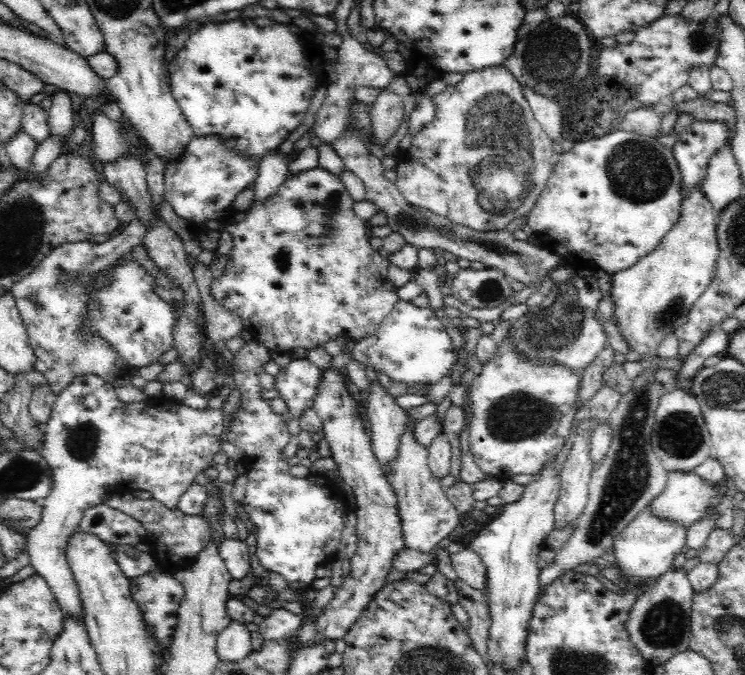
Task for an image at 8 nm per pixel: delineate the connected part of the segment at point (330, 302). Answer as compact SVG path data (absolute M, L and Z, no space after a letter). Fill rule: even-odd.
M315 167L309 170L300 171L297 174L290 175L278 187L278 190L265 201L260 201L254 206L250 206L246 212L246 218L242 222L229 220L229 224L224 230L232 235L234 248L228 258L228 264L218 280L213 278L213 284L210 292L223 308L229 312L234 312L242 318L245 331L252 334L252 338L258 343L262 343L268 351L277 353L287 353L291 355L294 348L302 347L305 350L312 350L323 346L329 340L337 336L346 336L350 340L360 340L366 336L373 335L380 328L380 324L392 312L392 308L399 302L397 289L393 287L388 279L388 270L390 268L387 258L382 258L378 250L372 248L369 244L369 225L368 222L361 220L352 210L354 201L346 190L344 183L340 180L339 175L332 174L325 168Z

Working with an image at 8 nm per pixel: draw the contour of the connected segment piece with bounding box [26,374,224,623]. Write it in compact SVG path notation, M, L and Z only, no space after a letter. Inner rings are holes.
M88 374L74 376L71 384L57 394L50 420L43 426L44 440L39 450L51 470L53 483L46 498L42 499L41 520L26 535L26 550L30 564L36 569L35 574L42 576L48 583L63 615L73 616L82 623L82 601L66 559L66 542L79 529L84 512L104 502L110 494L131 493L135 490L146 490L152 494L152 499L172 510L176 509L180 495L194 483L196 474L208 468L214 454L220 452L224 430L222 407L200 410L169 400L161 406L126 404L117 398L115 390L116 385L110 386L102 378Z

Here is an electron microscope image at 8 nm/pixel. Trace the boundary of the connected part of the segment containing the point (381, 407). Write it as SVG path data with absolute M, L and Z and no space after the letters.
M372 382L368 388L367 414L370 420L370 443L374 457L382 465L382 471L389 480L385 466L395 459L401 436L407 427L407 415L388 394L380 382Z

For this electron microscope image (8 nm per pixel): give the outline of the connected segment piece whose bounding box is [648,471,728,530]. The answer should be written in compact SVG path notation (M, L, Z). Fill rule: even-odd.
M669 471L666 488L662 490L662 494L658 498L654 498L648 507L650 507L653 516L661 520L667 520L667 522L682 524L688 530L692 524L696 524L698 520L705 517L704 514L708 512L706 508L718 506L722 502L722 498L724 498L726 492L728 492L728 488L724 480L720 481L717 487L714 487L710 481L704 481L702 477L694 474L692 471Z

